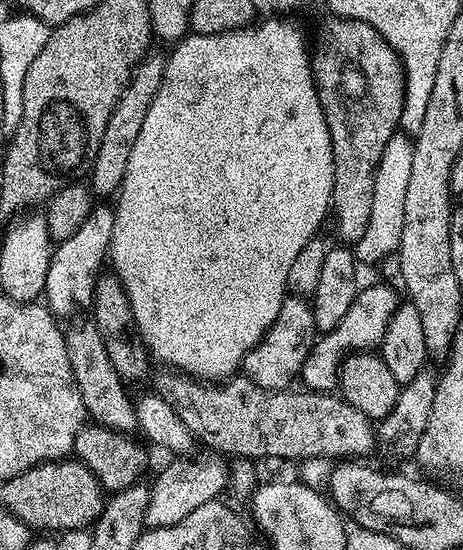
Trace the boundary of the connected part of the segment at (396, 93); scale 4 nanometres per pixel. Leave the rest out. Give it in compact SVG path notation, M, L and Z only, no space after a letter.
M330 17L330 20L322 27L322 36L318 39L318 48L315 46L312 51L312 66L314 68L314 82L318 85L318 96L320 97L320 105L324 117L328 121L328 133L332 137L332 161L334 162L334 184L332 185L332 223L334 219L334 227L338 230L338 235L343 244L353 245L360 241L360 237L364 237L364 229L368 229L368 217L372 214L372 185L376 177L376 169L380 165L380 153L384 153L384 145L388 145L388 141L396 134L400 127L400 113L404 109L404 89L406 88L406 74L402 68L402 58L392 49L392 45L388 45L388 41L384 37L380 37L380 33L376 33L376 29L372 29L372 25L368 25L364 21L356 21L355 19L339 19Z

